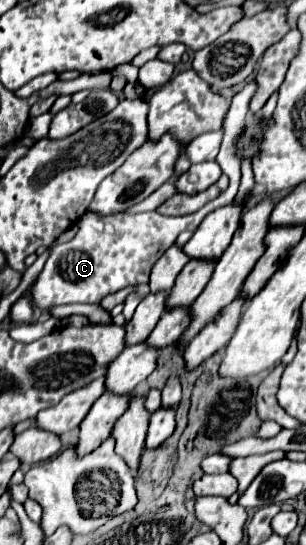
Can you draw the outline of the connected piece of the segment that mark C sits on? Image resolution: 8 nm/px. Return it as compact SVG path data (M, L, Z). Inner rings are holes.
M249 80L241 92L237 92L233 96L231 108L225 114L225 138L223 138L223 146L217 154L217 162L223 168L223 172L229 176L231 186L213 202L209 202L205 208L193 212L193 214L185 214L185 216L177 216L177 218L169 218L169 216L161 216L157 212L143 212L143 214L111 214L111 216L103 216L103 214L91 214L87 212L81 220L79 220L79 230L75 234L73 240L59 244L51 250L49 260L45 262L45 268L41 270L35 286L33 286L33 300L35 306L41 312L49 312L49 308L53 306L61 306L61 304L95 304L101 302L105 296L119 292L121 288L127 286L135 286L135 284L147 284L149 282L149 272L151 266L165 254L167 248L171 248L177 240L177 236L185 230L195 232L197 226L201 224L201 220L221 208L233 202L237 188L239 188L239 178L241 178L241 162L237 158L237 150L233 146L233 142L237 140L237 134L241 134L243 130L243 116L249 114L249 102L253 98L257 90L257 82Z

